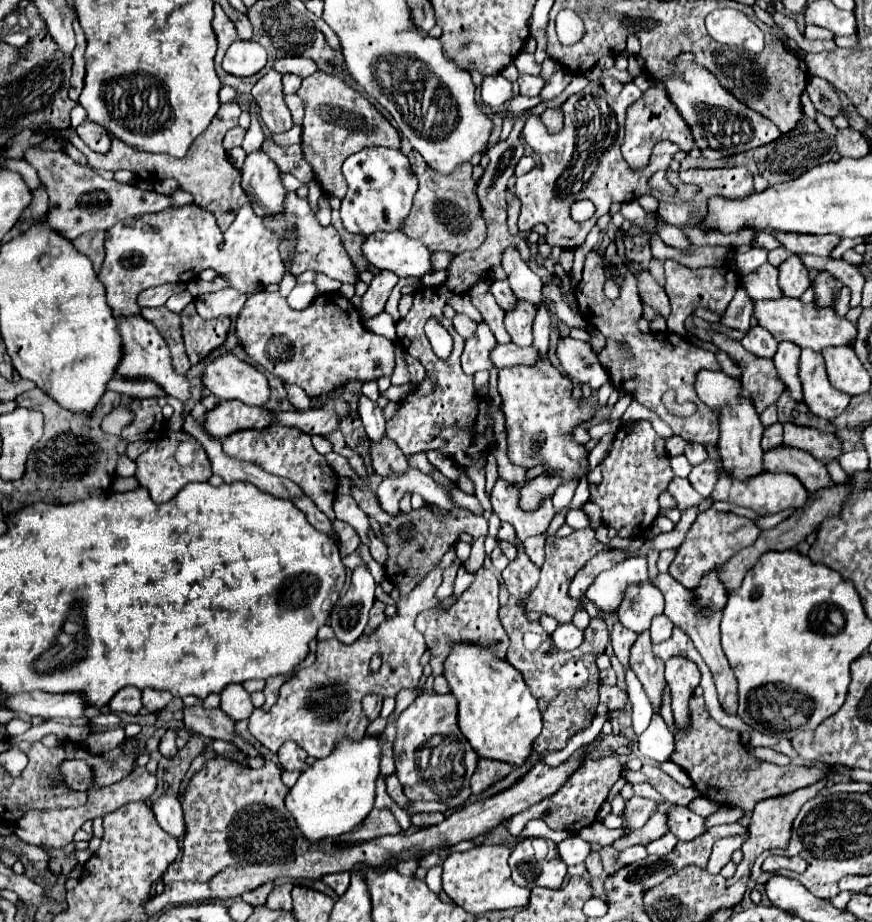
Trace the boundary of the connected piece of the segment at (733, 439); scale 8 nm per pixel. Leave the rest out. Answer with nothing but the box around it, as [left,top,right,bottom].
[694,369,764,479]

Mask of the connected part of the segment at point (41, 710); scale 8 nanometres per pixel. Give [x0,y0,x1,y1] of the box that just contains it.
[4,691,86,719]

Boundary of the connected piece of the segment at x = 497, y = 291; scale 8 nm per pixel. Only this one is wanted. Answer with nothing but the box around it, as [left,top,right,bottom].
[490,281,516,311]

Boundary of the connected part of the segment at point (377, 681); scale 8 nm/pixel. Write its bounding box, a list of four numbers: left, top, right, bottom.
[248,539,460,759]

